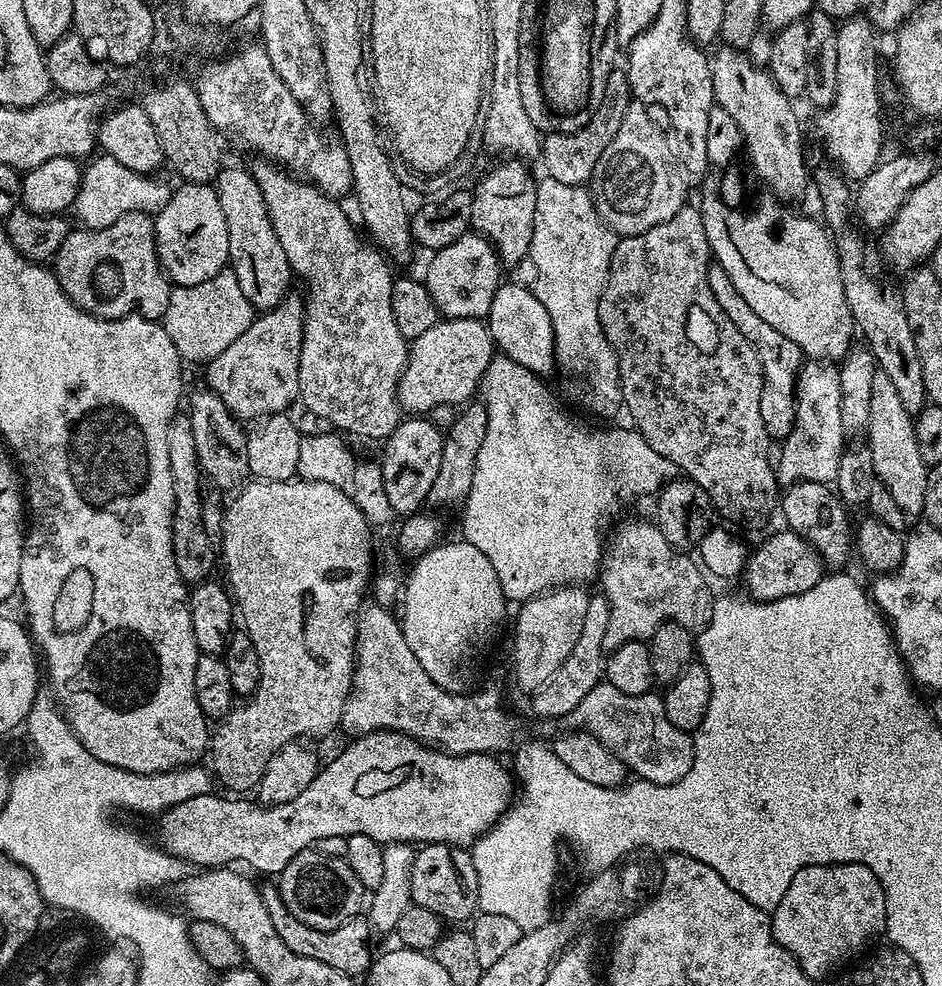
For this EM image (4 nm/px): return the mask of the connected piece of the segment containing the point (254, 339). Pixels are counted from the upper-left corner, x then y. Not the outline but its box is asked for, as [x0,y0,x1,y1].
[207,294,304,422]

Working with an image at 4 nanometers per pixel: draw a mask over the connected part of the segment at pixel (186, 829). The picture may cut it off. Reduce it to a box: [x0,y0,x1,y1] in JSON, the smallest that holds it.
[158,732,514,874]

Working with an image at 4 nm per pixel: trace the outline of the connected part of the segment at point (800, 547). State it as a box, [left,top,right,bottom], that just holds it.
[742,530,826,600]

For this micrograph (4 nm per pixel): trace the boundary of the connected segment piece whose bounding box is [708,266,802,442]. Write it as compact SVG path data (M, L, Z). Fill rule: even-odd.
M719 266L709 267L708 281L710 282L712 299L718 302L718 306L727 314L730 322L734 322L737 330L756 347L764 375L762 382L762 426L766 426L769 441L783 442L790 434L796 417L796 377L800 375L802 367L800 348L794 346L794 342L790 342L790 338L778 334L778 330L774 330L774 326L762 322L762 318L758 318L758 314L754 314L754 310L750 310L750 306L746 306L742 294L738 294L738 290L734 290L734 282L730 282L726 270L722 270Z

